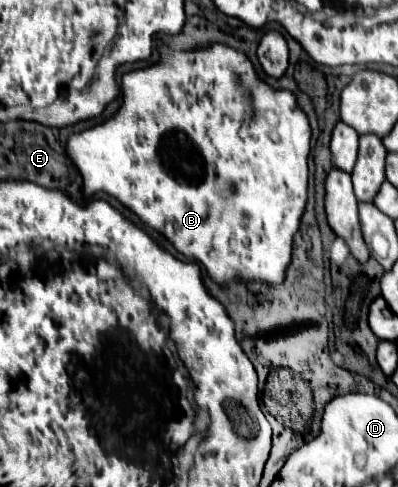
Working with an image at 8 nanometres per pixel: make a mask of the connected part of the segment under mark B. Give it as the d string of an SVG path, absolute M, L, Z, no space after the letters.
M159 42L157 52L159 52L157 64L123 74L121 78L123 102L109 120L85 132L69 136L67 150L69 150L69 158L73 158L73 164L79 168L83 176L83 196L90 199L95 192L107 192L109 196L115 196L125 208L135 212L143 224L163 234L177 252L203 264L209 278L219 286L227 286L231 282L241 282L241 284L263 282L269 286L279 286L281 282L285 282L287 266L291 266L293 236L297 234L297 228L301 228L301 218L307 206L307 186L309 186L307 158L311 152L311 134L313 134L307 114L303 112L303 108L297 102L297 96L291 90L273 90L259 76L259 70L253 66L253 62L245 52L235 50L223 42L211 42L195 50L177 50L171 44Z

